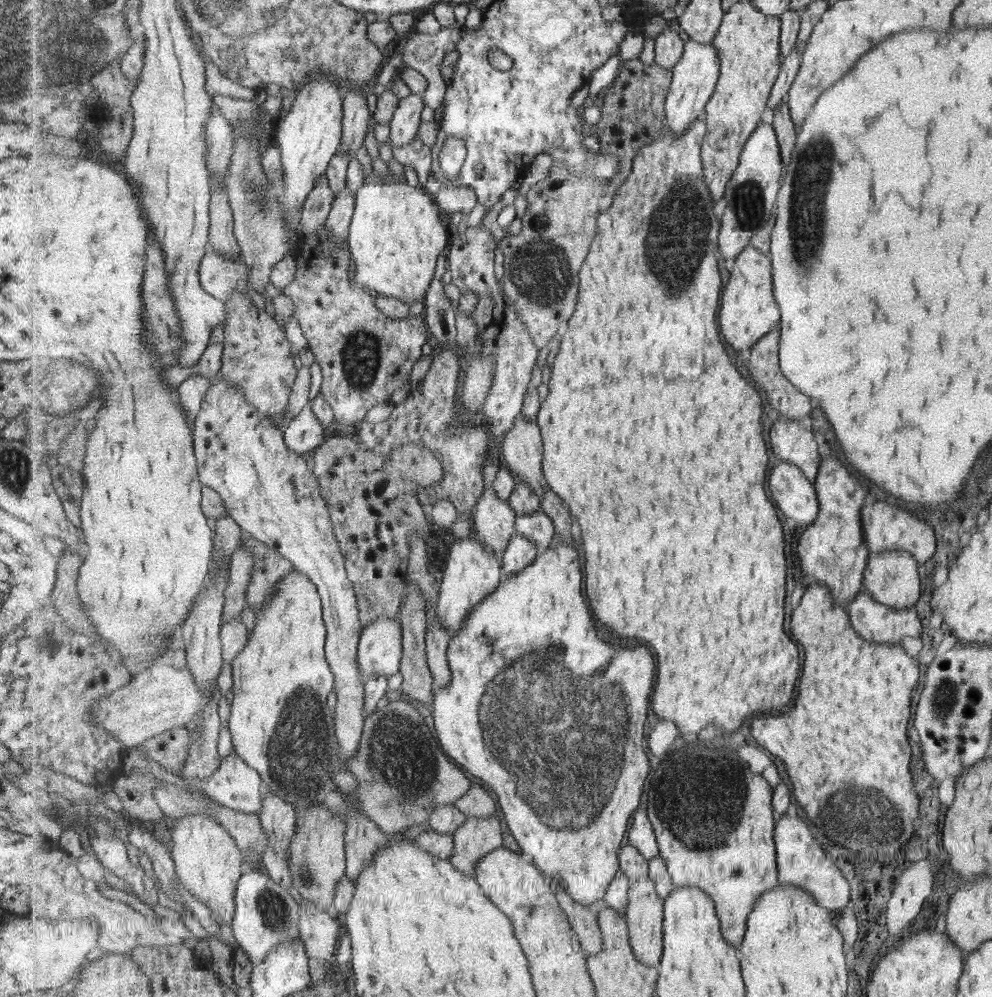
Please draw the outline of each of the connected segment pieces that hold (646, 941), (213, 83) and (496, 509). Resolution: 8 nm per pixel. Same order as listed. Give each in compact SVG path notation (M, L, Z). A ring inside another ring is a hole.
M642 877L631 883L629 889L629 905L625 916L630 931L631 944L636 958L649 967L659 969L664 955L664 902L657 895L657 884L650 877Z
M191 31L190 36L205 64L205 90L209 96L231 96L231 98L253 102L258 106L265 101L266 93L264 90L249 89L247 86L241 86L239 82L233 82L226 78L211 58L204 53L199 35L195 31Z
M483 466L485 492L473 511L471 521L472 536L502 560L512 537L517 534L516 520L519 516L510 502L501 501L492 490L499 469L500 466Z

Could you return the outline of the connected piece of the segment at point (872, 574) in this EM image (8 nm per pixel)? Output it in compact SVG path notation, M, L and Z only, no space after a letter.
M904 551L873 553L866 567L864 589L873 594L873 600L893 610L921 604L921 568L917 568L918 565L921 564Z

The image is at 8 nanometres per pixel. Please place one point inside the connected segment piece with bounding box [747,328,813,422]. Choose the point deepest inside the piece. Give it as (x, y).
(764, 362)

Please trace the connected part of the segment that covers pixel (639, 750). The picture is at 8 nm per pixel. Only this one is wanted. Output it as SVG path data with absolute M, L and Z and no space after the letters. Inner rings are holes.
M557 541L545 553L539 554L534 564L517 572L511 578L503 578L497 590L491 592L479 606L473 608L463 628L450 640L447 658L451 673L453 673L453 680L445 688L436 684L432 714L441 748L455 764L459 764L474 777L483 780L495 792L506 824L523 850L523 854L541 870L543 876L546 876L554 887L556 886L554 881L560 879L561 884L567 888L567 895L572 897L573 901L580 902L585 907L595 908L599 902L603 901L612 880L620 871L620 850L625 834L629 830L627 824L633 812L641 806L643 788L651 774L651 762L649 762L651 756L647 756L647 750L645 750L647 747L645 746L645 741L647 741L645 722L649 716L649 696L651 696L651 690L655 688L653 684L655 660L653 660L653 654L645 646L627 646L627 648L615 646L613 648L613 644L605 644L601 632L597 632L597 620L593 620L593 610L589 596L585 592L585 577L585 560L581 560L581 552L575 550L572 542L563 544Z

